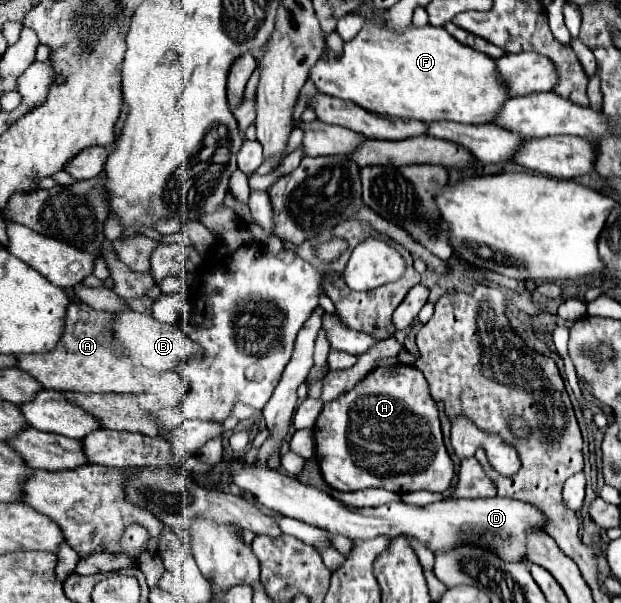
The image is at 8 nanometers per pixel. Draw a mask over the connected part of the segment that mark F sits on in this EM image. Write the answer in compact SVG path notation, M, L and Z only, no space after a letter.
M366 16L362 30L356 38L344 42L338 56L328 50L308 78L318 92L356 102L368 112L416 118L426 124L434 120L486 124L494 120L494 114L508 98L490 56L460 44L444 28L410 24L404 32L396 32L374 16Z

